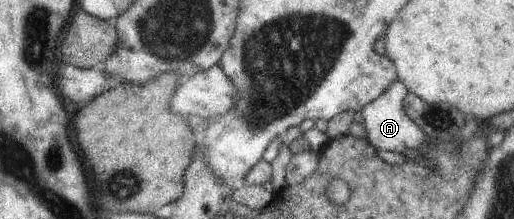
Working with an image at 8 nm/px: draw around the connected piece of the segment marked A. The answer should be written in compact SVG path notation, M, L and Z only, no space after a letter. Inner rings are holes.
M399 80L394 81L374 101L361 109L364 136L367 142L376 150L395 151L403 154L407 149L424 149L428 145L428 136L418 129L418 126L404 113L402 101L408 93L405 85Z

